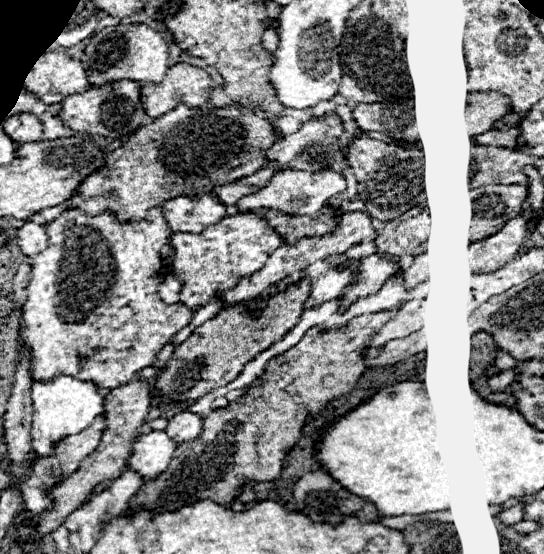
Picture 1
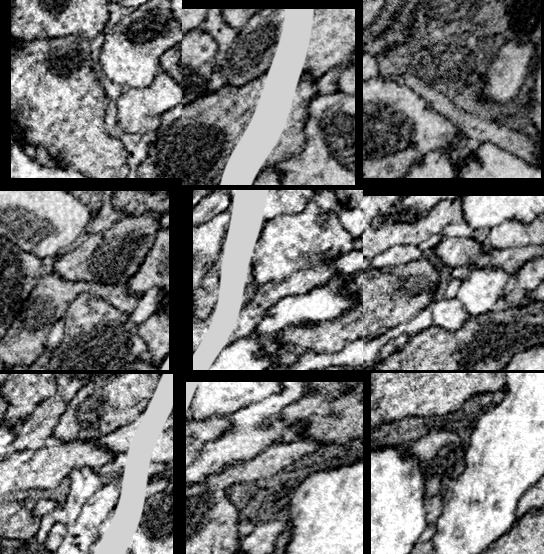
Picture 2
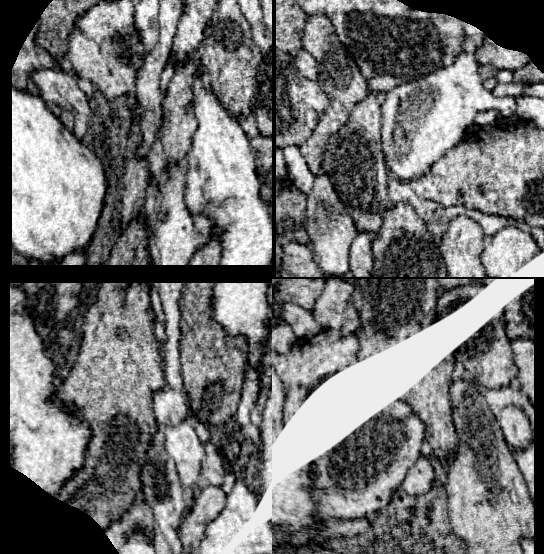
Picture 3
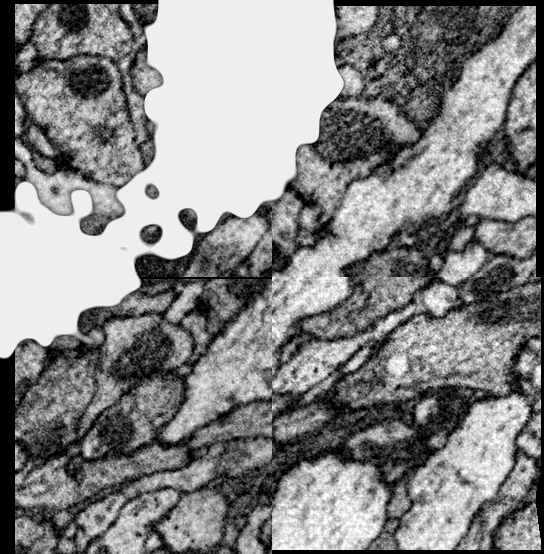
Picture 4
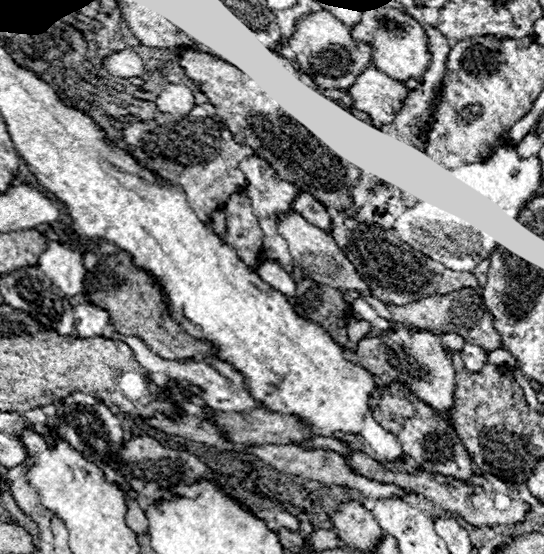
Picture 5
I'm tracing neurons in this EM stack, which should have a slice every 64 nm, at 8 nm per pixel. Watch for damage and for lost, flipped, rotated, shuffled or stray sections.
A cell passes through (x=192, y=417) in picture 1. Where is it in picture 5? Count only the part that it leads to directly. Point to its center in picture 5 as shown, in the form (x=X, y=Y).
(x=90, y=320)

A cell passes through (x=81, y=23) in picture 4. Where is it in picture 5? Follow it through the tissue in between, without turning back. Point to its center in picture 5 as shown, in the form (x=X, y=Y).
(x=484, y=3)

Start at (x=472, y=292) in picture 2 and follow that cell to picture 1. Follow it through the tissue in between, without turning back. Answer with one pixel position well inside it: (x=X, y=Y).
(x=154, y=451)

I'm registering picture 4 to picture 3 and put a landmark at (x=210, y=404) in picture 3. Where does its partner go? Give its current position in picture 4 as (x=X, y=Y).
(x=407, y=274)

